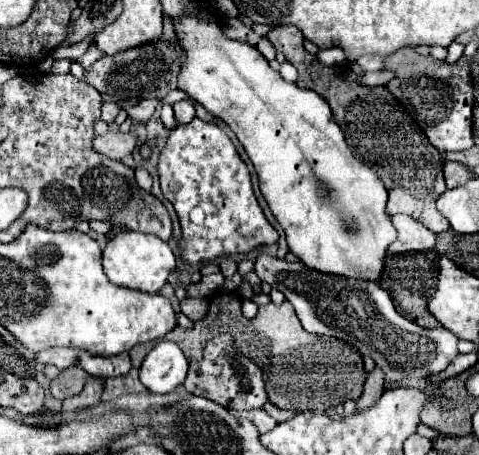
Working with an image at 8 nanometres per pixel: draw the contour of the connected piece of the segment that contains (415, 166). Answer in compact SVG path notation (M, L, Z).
M293 25L273 27L265 37L273 43L277 51L287 57L291 65L297 67L297 87L311 89L329 103L333 117L345 133L347 145L353 155L365 165L369 165L383 181L389 191L387 215L393 217L397 213L405 213L433 233L447 231L449 221L435 207L437 197L447 189L443 179L441 153L429 143L425 133L409 117L405 117L405 111L395 105L395 97L389 95L385 87L357 85L351 69L343 65L325 67L323 63L319 63L315 55L303 49L303 33Z

